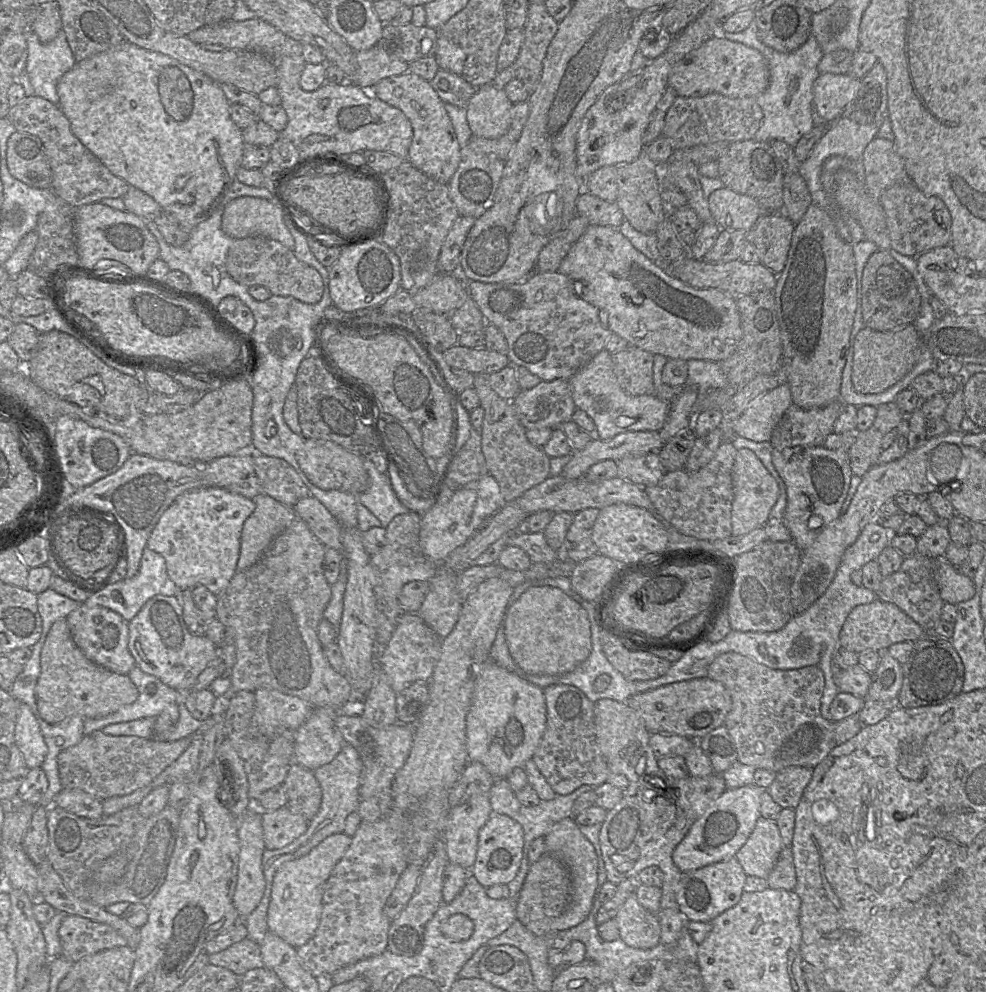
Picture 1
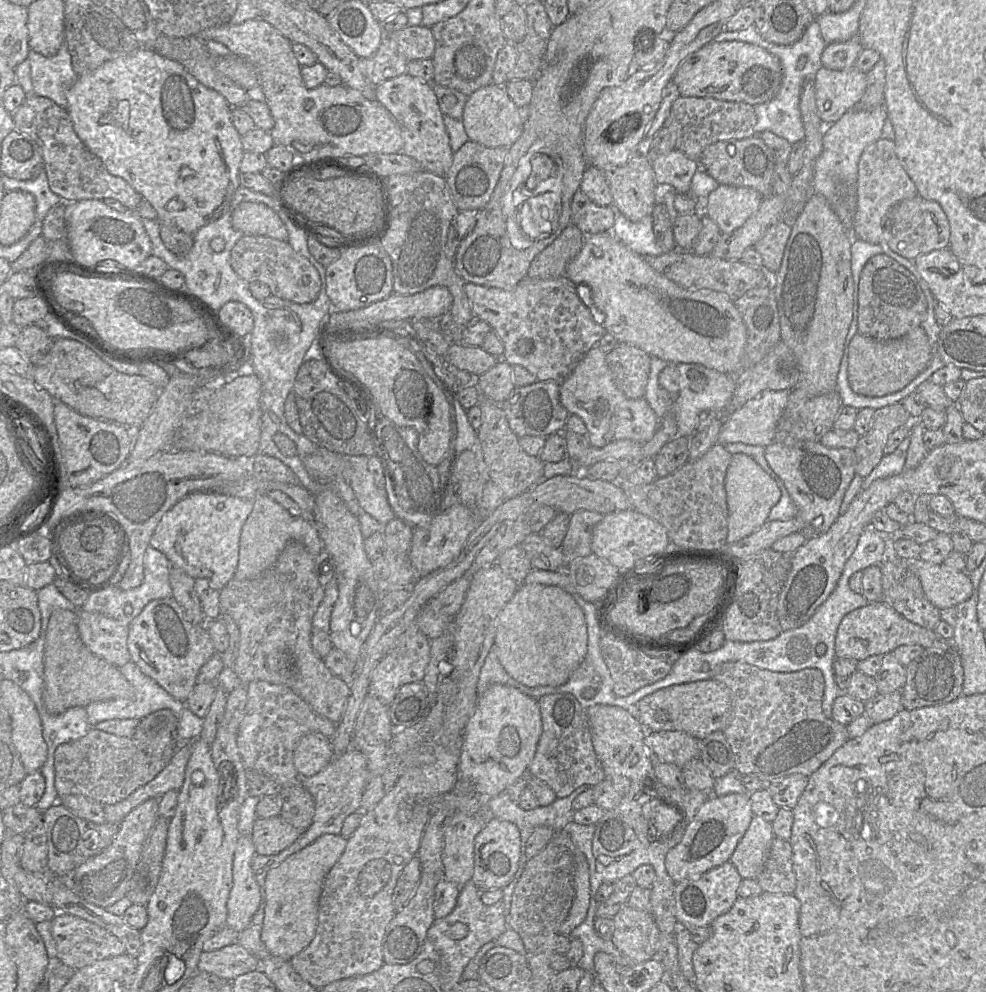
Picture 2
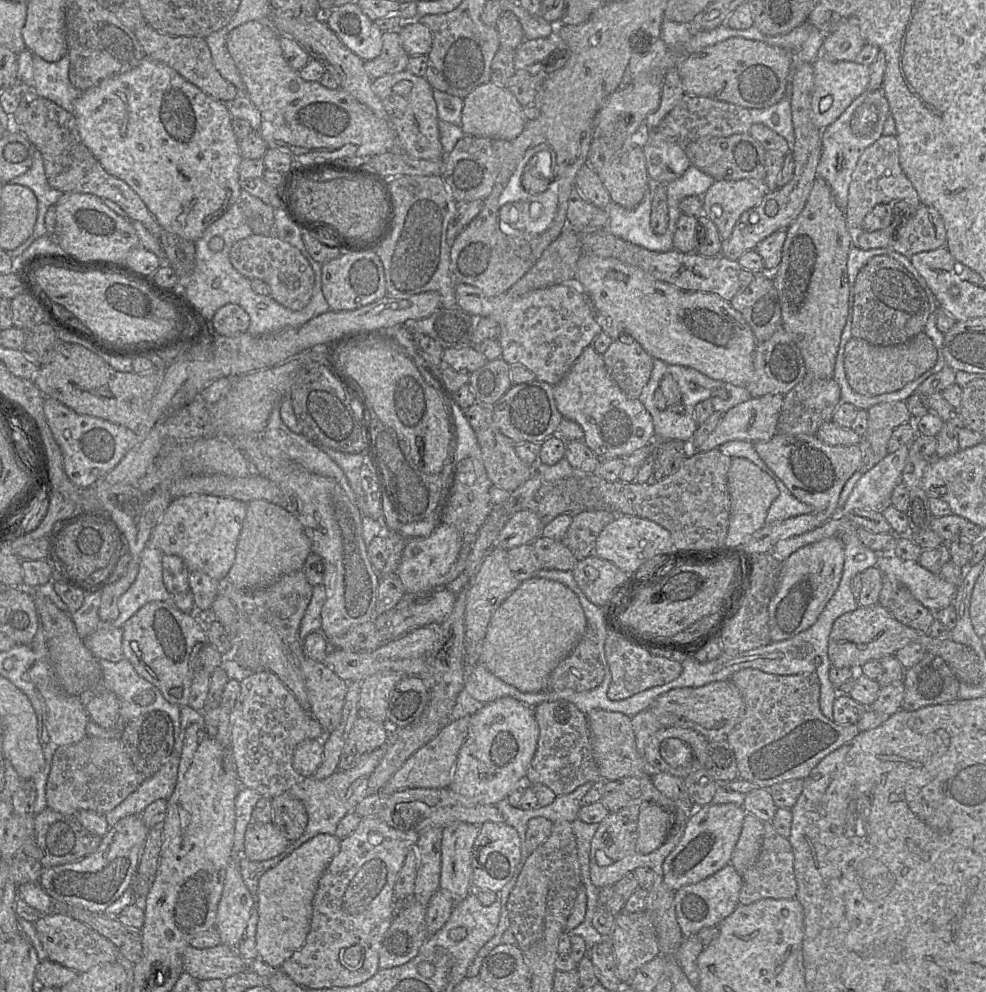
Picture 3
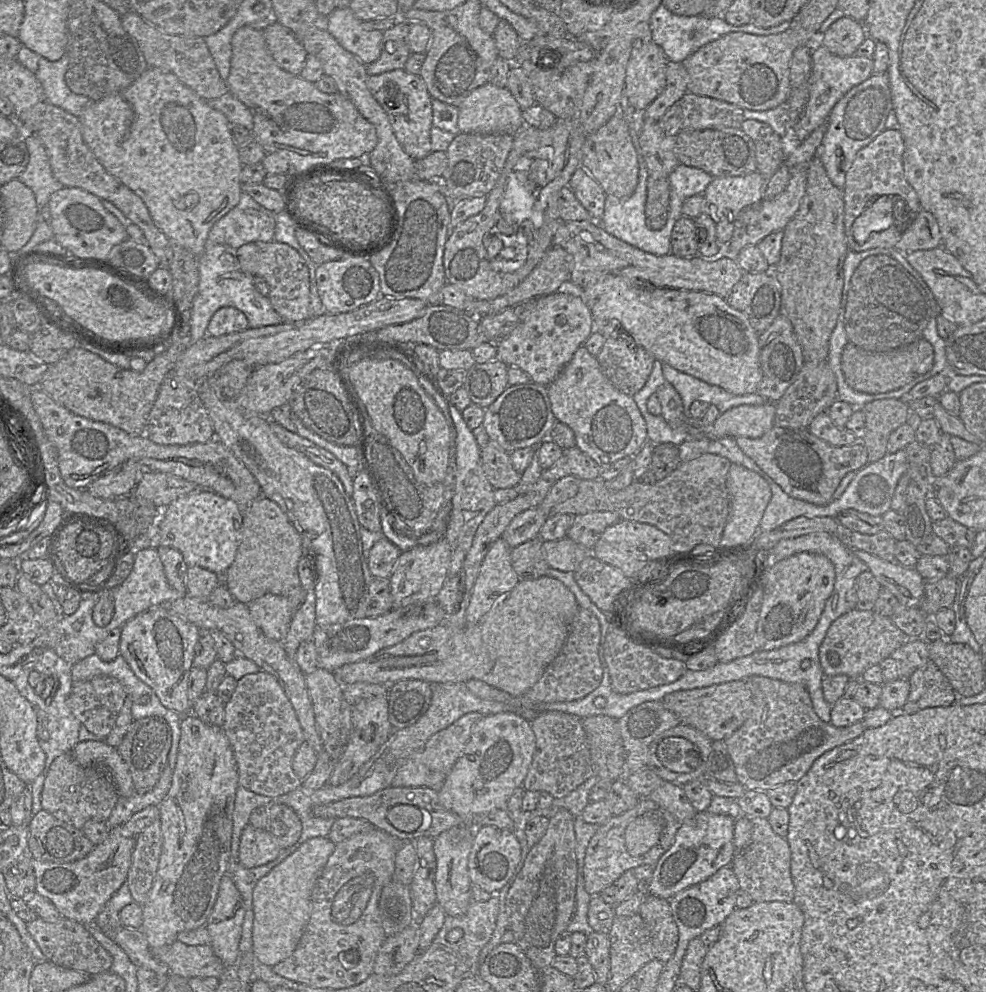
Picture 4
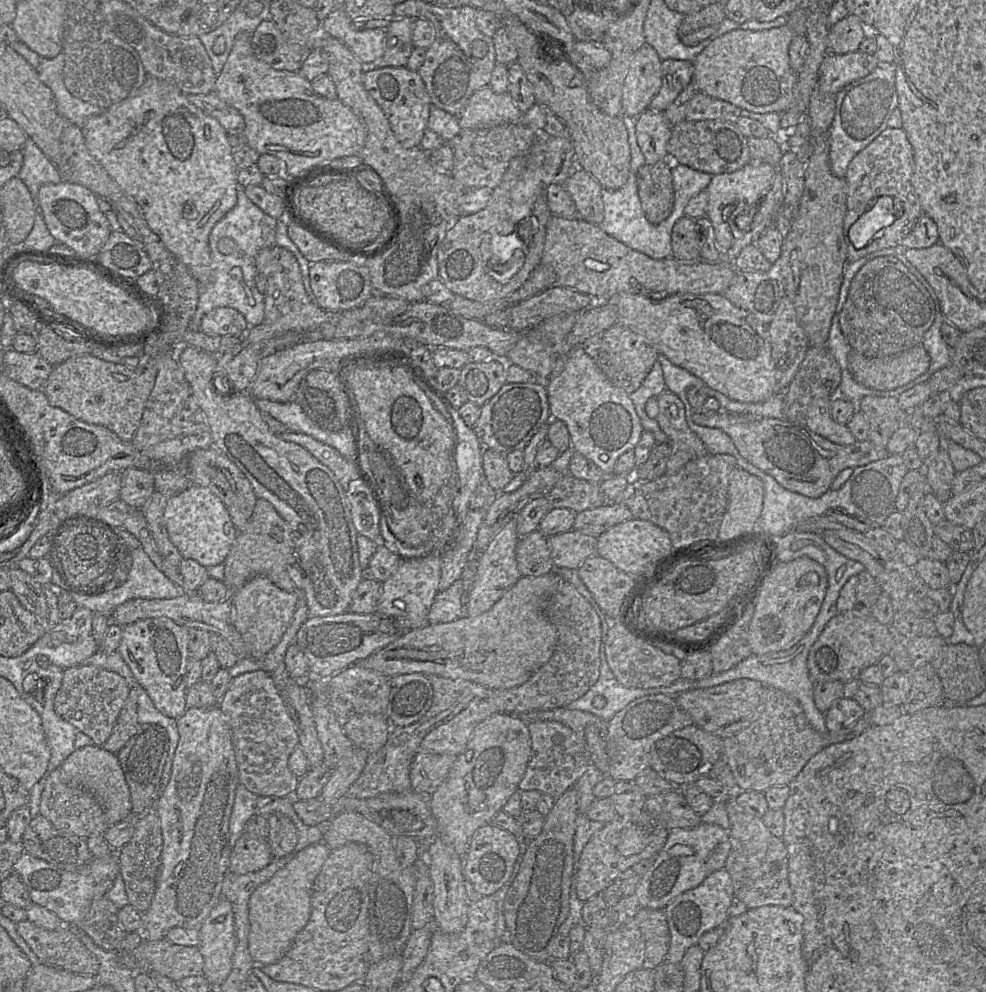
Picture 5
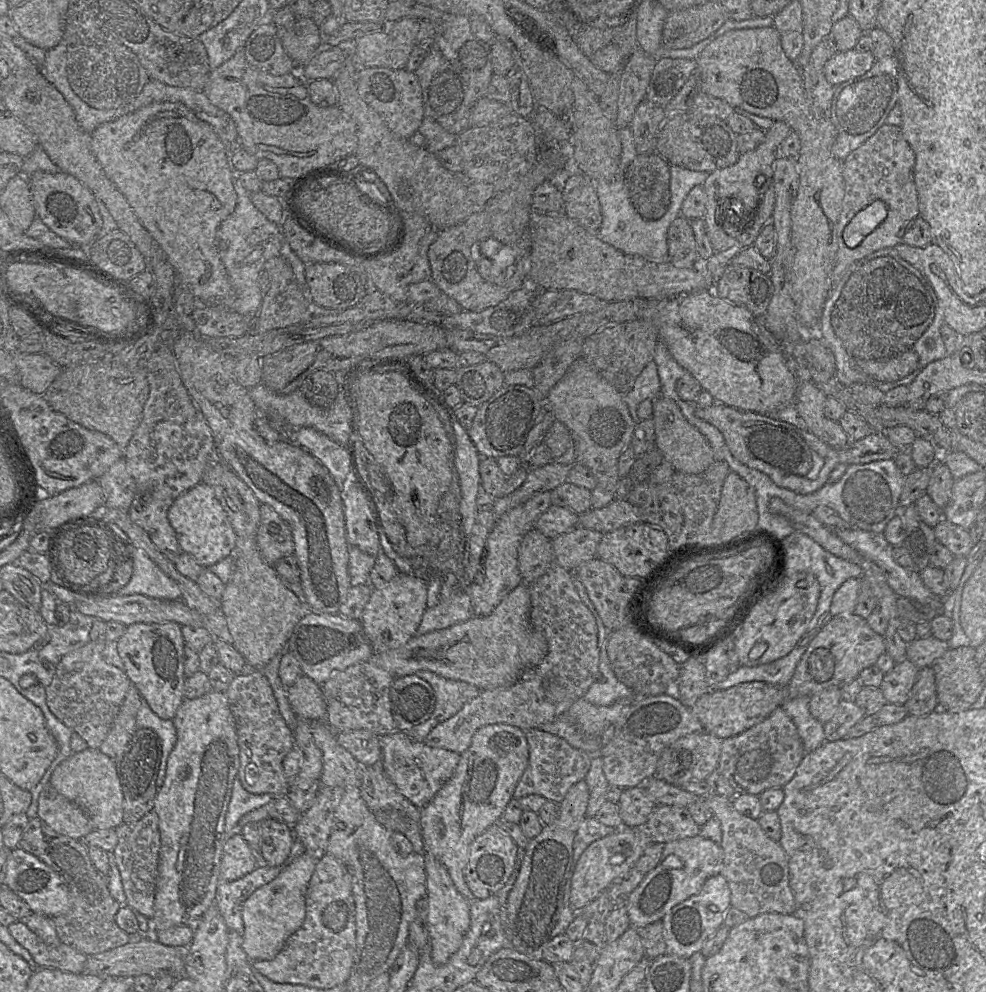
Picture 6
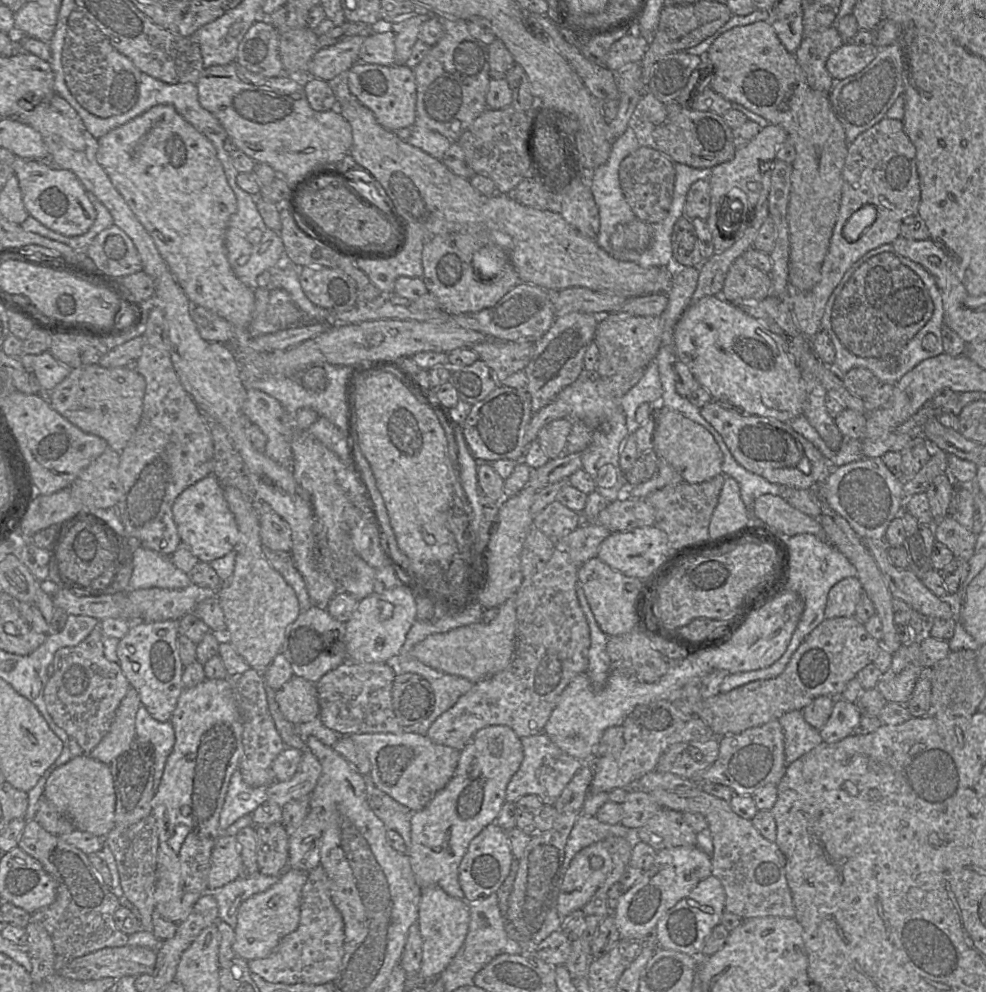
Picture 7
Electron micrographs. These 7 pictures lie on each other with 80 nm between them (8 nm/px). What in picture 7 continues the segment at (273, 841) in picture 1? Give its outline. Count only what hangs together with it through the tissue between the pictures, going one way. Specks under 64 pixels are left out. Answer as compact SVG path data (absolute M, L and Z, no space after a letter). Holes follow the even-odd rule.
M221 835L211 852L208 891L222 887L242 876L242 858L235 836Z

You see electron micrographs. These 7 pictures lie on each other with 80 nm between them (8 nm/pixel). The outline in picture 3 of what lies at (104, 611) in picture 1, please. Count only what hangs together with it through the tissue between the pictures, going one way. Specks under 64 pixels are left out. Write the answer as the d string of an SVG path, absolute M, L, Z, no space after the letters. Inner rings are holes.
M121 628L96 630L83 639L83 644L97 659L118 662L124 658Z

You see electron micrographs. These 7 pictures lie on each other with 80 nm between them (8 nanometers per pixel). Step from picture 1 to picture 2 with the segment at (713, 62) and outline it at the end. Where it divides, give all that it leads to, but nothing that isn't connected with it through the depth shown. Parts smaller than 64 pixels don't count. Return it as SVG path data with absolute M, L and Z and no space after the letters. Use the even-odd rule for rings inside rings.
M712 41L690 54L679 65L672 80L680 96L714 98L755 106L774 98L782 78L780 60L762 47L741 41Z

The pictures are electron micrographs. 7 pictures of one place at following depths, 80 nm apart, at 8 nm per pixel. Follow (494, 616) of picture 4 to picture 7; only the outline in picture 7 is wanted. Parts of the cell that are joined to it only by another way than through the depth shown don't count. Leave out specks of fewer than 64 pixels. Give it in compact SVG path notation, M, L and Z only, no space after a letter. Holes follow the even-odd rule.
M515 596L500 607L497 615L489 622L478 622L452 629L445 633L431 634L417 643L411 656L423 664L468 679L476 683L504 670L515 652L516 609Z

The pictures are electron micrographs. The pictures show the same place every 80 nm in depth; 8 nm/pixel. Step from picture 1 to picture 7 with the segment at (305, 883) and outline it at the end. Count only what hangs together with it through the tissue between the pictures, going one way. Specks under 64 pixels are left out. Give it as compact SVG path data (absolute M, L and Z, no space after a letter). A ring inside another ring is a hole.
M285 865L277 883L240 905L233 943L233 951L237 957L247 961L266 958L286 935L296 930L300 920L301 892L307 878L307 872L286 868Z

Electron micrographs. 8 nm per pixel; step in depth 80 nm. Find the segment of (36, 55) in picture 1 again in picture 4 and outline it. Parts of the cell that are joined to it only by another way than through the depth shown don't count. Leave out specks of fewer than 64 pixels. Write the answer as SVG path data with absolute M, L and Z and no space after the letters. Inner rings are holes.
M66 53L54 62L40 56L35 74L42 85L44 100L79 117L92 100L86 96L75 94L68 88L65 82L68 64L69 57Z

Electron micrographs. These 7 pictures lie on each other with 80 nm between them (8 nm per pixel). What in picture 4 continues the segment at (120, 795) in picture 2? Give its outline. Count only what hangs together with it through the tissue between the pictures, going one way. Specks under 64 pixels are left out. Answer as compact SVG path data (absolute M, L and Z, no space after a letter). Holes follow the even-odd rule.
M70 753L52 762L41 793L41 806L56 819L82 829L89 820L107 822L120 796L109 775L95 767L83 767Z

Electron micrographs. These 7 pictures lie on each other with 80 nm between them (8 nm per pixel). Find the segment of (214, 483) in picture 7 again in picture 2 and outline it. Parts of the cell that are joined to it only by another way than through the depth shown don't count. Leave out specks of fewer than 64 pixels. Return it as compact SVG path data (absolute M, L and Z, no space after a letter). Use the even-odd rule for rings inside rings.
M190 493L162 516L149 546L163 553L172 567L181 569L193 579L205 578L212 589L220 591L233 577L238 562L240 533L253 509L253 502L253 499L241 499L224 493Z

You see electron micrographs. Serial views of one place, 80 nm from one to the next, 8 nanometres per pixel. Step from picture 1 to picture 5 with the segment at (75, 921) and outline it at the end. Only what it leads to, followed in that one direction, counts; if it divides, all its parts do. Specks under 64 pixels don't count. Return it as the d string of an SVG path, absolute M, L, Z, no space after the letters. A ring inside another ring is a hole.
M29 920L17 923L18 934L29 945L41 963L77 974L97 976L99 962L95 955L82 943L76 933L76 928L63 924L56 930L50 931L33 924Z

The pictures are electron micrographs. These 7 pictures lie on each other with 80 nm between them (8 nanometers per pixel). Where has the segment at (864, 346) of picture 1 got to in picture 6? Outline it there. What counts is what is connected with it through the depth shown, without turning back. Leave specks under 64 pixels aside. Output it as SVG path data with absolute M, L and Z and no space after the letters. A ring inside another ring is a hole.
M910 349L885 360L857 359L857 365L873 381L893 382L915 371L918 361L918 354Z

